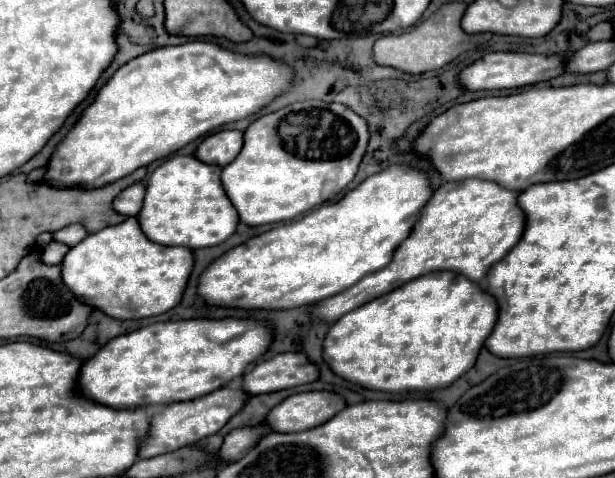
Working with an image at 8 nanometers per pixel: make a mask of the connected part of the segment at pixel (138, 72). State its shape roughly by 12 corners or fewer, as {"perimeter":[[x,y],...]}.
{"perimeter":[[214,41],[122,65],[46,183],[102,187],[256,115],[280,59]]}

